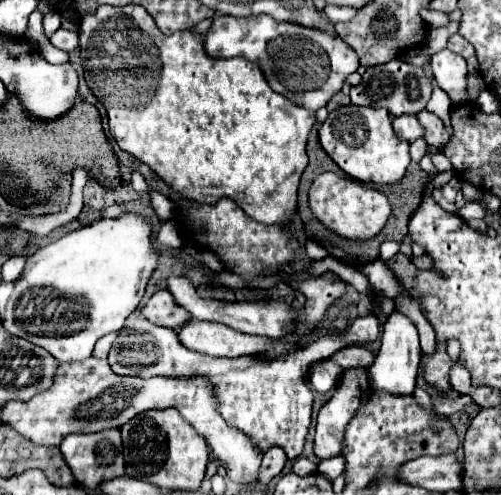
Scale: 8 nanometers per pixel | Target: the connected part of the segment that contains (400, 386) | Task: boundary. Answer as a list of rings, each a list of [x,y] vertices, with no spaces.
[[[393,311],[387,323],[383,325],[379,353],[375,355],[373,365],[369,367],[369,383],[373,391],[385,391],[391,395],[413,395],[419,359],[421,359],[421,347],[419,347],[419,335],[415,325],[403,313]]]

